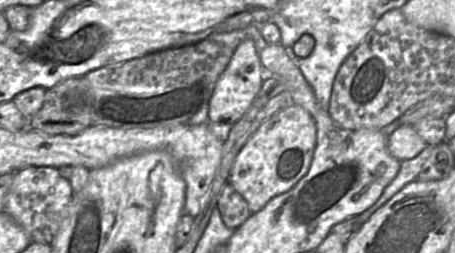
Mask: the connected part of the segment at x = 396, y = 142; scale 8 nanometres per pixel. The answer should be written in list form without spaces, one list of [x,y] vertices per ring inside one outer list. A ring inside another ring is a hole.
[[[402,125],[387,137],[388,151],[399,161],[414,158],[426,147],[426,142],[412,125]]]

